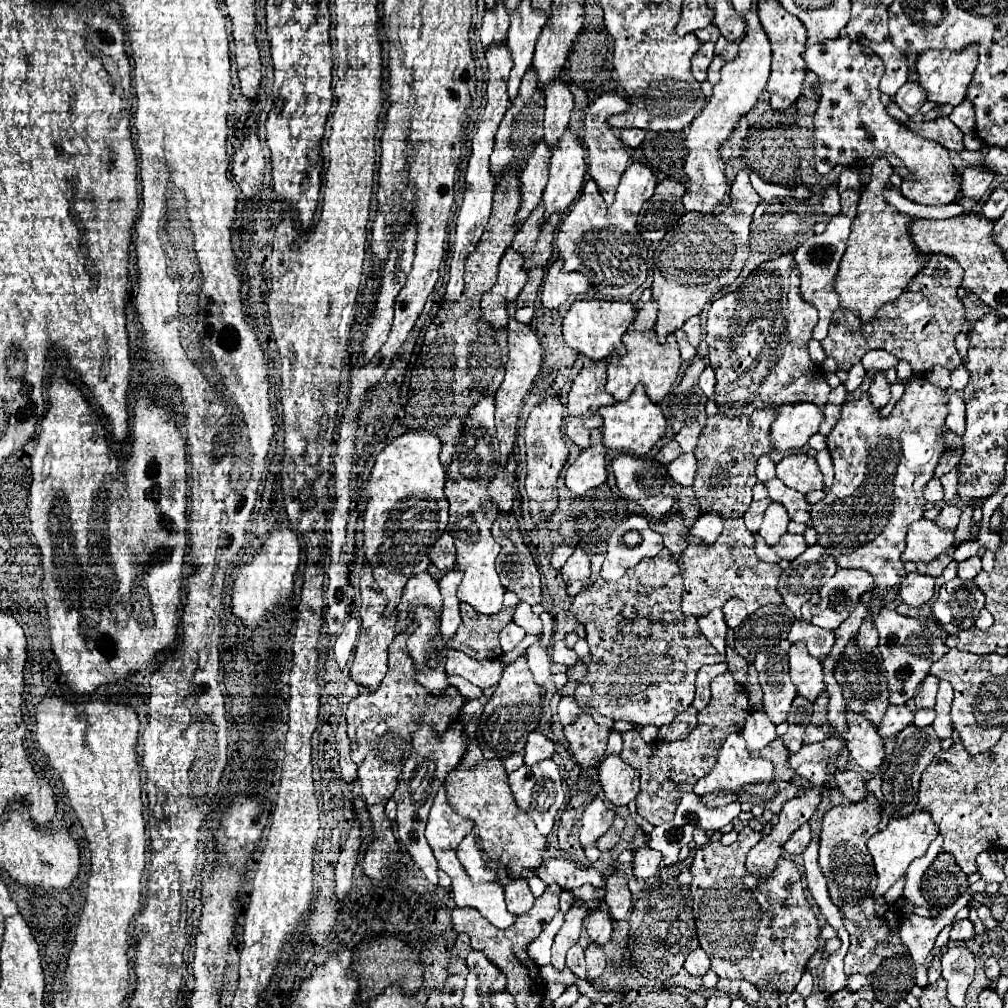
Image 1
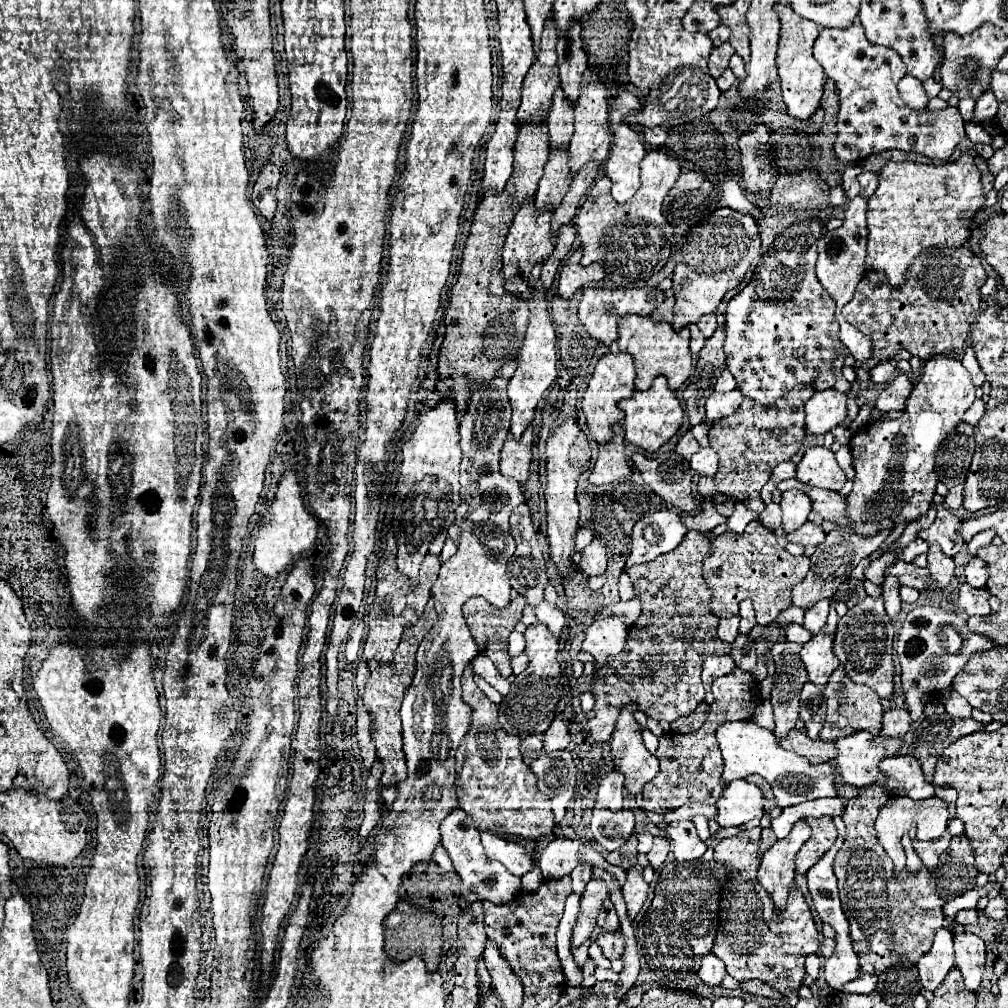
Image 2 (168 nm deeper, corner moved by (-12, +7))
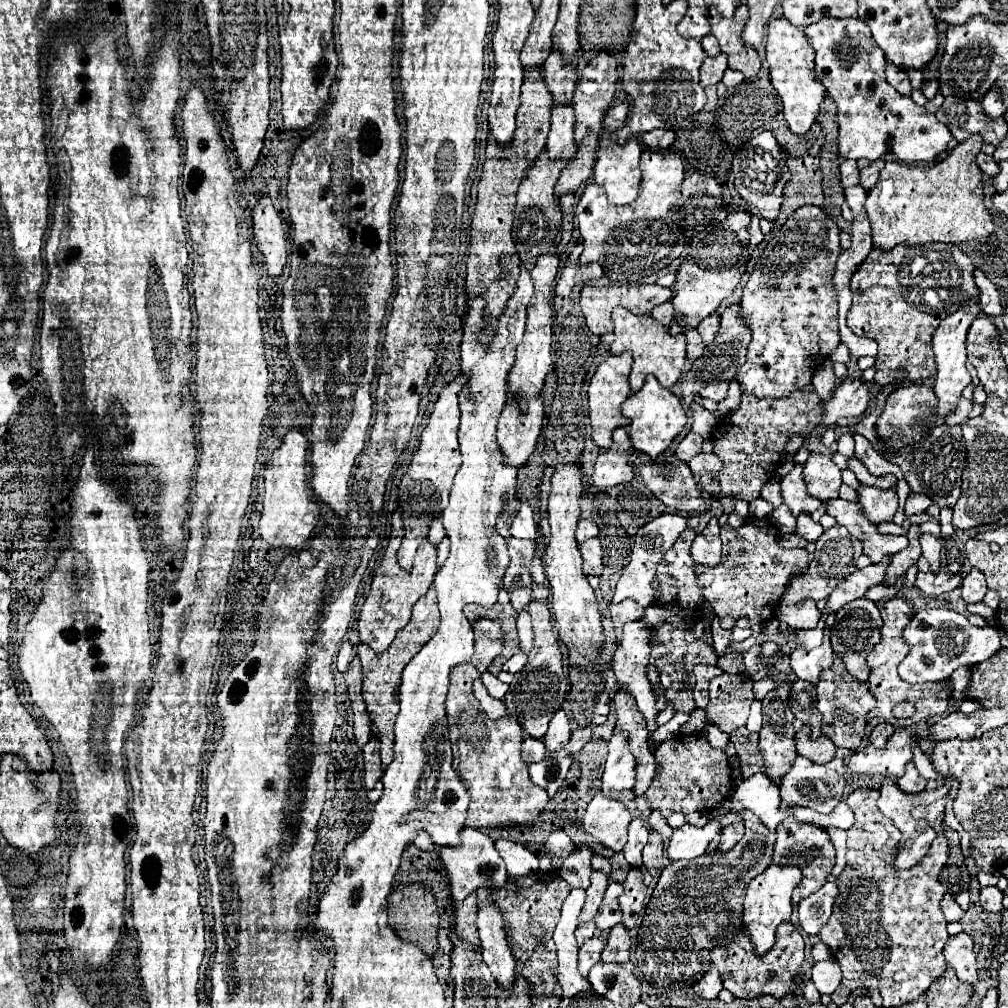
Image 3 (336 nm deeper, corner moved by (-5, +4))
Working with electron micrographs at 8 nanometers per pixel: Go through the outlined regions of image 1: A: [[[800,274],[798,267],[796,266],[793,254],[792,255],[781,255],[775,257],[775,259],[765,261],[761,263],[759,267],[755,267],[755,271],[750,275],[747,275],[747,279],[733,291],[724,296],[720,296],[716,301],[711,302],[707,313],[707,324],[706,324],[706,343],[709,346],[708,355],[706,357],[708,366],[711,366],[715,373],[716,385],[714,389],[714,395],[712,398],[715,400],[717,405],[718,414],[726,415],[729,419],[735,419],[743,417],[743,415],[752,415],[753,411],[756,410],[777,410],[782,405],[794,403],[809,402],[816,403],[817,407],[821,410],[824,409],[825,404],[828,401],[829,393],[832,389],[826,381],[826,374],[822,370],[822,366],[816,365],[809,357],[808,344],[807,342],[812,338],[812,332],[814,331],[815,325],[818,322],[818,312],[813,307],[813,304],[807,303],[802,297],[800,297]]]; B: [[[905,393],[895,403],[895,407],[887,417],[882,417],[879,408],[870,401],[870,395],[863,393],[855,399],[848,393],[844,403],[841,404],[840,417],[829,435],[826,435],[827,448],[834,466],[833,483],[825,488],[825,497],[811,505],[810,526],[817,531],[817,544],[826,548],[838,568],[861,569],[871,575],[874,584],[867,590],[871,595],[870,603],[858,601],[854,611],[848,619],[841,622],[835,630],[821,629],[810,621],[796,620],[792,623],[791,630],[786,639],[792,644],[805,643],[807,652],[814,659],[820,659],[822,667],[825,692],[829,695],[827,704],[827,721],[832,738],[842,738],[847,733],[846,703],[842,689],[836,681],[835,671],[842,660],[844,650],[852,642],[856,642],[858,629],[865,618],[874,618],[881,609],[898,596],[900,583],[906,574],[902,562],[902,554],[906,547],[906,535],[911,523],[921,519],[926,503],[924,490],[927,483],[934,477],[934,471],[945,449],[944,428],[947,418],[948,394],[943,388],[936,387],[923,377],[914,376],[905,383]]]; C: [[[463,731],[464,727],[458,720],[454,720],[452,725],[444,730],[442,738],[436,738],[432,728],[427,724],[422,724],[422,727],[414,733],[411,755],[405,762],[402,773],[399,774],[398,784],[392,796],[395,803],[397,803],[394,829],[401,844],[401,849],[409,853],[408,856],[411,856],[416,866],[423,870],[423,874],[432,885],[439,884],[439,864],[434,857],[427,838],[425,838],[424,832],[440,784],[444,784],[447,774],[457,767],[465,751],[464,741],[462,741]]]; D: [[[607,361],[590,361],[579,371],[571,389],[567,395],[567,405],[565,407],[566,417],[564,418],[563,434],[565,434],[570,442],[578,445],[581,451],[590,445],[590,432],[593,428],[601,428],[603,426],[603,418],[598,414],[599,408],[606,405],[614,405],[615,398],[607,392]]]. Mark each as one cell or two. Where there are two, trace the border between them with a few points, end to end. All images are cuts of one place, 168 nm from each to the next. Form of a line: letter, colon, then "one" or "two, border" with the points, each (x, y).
A: one
B: two, border (833, 630), (834, 642), (820, 660)
C: one
D: one

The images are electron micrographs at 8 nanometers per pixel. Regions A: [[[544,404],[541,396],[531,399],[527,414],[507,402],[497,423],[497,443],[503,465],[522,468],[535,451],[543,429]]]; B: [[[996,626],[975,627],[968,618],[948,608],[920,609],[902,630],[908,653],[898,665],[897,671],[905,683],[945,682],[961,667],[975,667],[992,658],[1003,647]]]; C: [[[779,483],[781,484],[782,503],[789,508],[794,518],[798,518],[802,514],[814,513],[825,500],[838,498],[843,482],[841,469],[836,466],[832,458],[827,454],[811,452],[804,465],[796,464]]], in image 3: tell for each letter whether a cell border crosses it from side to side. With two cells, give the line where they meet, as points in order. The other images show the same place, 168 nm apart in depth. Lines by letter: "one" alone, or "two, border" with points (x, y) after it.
A: one
B: one
C: two, border (803, 465), (801, 474), (804, 486), (812, 496), (823, 501)

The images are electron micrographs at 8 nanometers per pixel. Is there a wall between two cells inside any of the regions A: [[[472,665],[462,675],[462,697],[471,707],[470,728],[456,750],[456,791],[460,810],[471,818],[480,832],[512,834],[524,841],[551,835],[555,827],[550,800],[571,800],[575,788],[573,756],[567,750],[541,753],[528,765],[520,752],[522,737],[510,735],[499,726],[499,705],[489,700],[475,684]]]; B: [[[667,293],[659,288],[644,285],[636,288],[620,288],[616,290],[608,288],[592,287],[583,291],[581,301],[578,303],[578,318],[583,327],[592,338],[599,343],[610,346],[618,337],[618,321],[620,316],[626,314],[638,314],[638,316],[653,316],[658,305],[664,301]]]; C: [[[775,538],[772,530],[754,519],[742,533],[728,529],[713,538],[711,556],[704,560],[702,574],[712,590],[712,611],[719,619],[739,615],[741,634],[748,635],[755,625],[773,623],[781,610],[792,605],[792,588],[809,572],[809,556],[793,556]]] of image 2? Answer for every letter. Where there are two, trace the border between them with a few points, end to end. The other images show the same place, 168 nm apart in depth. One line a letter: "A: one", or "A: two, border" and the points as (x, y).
A: two, border (530, 765), (530, 770), (537, 781), (537, 787), (550, 799)
B: one
C: two, border (738, 614), (739, 605), (747, 598), (752, 603), (755, 621), (758, 624)

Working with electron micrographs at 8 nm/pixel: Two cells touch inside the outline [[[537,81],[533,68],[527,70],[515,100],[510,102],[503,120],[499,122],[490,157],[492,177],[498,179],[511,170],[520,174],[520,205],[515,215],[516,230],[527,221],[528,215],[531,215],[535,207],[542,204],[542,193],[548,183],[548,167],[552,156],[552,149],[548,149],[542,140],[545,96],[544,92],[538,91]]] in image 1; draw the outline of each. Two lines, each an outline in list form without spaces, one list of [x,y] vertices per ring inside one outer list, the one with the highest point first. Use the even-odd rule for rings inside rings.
[[[533,68],[527,70],[520,83],[515,100],[510,102],[510,107],[505,112],[503,120],[499,122],[494,137],[494,149],[490,157],[490,172],[492,177],[496,179],[511,170],[520,173],[525,168],[532,152],[535,152],[536,144],[542,140],[544,135],[545,96],[544,92],[538,91],[537,81],[538,78],[536,78]]]
[[[540,140],[535,146],[525,168],[520,174],[520,205],[515,215],[515,227],[518,230],[528,215],[535,207],[542,204],[542,193],[548,183],[548,167],[552,156],[552,149],[548,149],[546,143]]]

